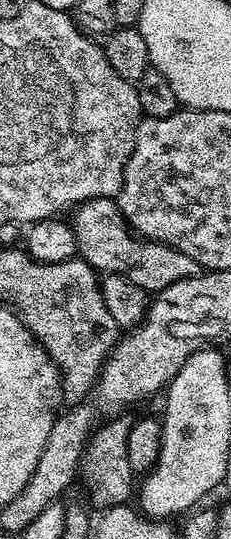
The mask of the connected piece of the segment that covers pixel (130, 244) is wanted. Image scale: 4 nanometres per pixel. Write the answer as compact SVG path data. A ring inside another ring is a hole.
M90 198L86 202L79 202L73 214L77 257L83 258L92 269L102 274L122 274L132 280L132 284L148 292L157 292L180 280L203 273L204 267L192 260L192 256L184 256L184 252L162 242L151 242L138 237L127 226L118 203L113 198Z

